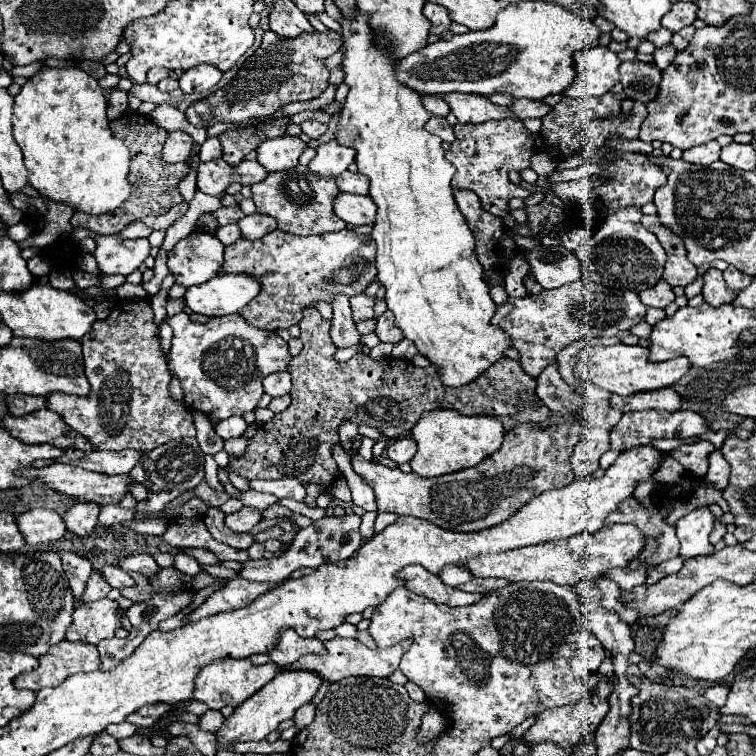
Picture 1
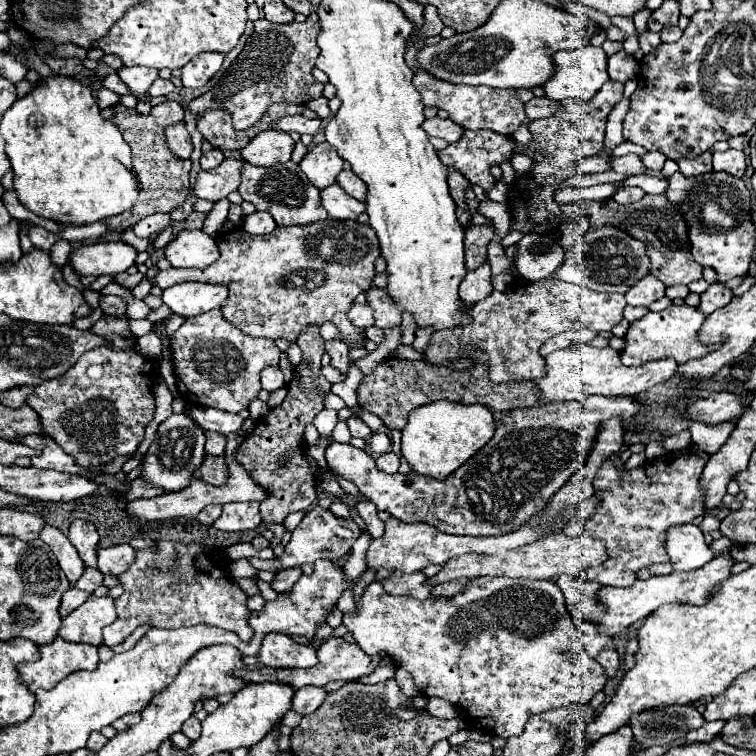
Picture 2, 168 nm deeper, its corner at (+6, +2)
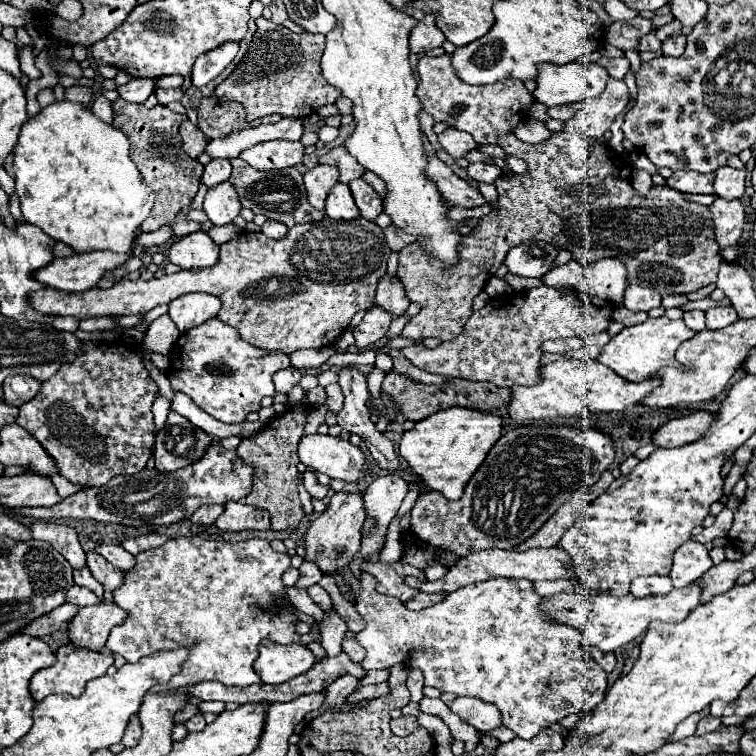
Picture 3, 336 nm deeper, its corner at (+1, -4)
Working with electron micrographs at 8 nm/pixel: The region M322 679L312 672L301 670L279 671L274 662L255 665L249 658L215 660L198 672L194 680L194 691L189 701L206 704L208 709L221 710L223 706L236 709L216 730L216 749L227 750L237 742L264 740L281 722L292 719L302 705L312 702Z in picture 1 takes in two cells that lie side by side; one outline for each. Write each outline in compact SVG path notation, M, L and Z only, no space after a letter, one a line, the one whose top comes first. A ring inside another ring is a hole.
M249 658L215 660L213 663L207 664L196 675L194 691L192 691L189 701L203 702L208 709L212 710L221 710L226 705L238 707L244 700L250 699L250 696L273 680L278 671L279 667L271 661L261 666L254 666Z
M278 671L273 680L250 696L250 699L235 707L233 714L228 718L224 718L224 722L215 733L217 751L227 750L228 746L234 746L237 742L264 740L272 731L278 729L281 722L292 719L298 708L312 702L322 682L322 679L312 672Z

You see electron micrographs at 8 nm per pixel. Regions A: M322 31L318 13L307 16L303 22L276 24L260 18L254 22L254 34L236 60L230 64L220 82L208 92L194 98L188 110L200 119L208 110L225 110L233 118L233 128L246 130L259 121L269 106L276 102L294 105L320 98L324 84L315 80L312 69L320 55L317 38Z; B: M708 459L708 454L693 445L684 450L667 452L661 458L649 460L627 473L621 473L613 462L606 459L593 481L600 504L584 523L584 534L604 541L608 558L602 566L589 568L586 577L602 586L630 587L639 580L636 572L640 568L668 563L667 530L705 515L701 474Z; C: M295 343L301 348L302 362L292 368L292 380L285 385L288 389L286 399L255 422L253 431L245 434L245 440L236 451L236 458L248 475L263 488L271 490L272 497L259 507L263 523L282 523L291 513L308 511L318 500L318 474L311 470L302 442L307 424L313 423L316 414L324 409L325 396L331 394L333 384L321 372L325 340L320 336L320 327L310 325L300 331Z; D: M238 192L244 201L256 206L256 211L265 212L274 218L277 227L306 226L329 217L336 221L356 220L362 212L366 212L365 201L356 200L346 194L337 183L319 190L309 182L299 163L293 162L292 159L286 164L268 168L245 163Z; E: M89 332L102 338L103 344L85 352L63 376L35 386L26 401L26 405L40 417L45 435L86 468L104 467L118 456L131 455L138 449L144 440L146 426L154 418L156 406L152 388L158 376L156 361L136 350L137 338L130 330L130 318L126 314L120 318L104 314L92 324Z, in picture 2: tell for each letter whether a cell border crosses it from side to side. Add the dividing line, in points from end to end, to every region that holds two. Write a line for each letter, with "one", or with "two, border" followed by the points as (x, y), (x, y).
A: one
B: one
C: one
D: two, border (321, 191), (321, 206), (329, 216)
E: one

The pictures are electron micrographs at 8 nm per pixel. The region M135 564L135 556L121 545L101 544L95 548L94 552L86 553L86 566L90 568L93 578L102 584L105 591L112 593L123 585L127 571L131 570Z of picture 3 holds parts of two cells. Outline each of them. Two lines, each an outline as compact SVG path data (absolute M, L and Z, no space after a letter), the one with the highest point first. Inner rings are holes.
M101 544L95 548L94 552L103 556L115 568L124 570L125 573L136 564L135 556L127 552L121 545Z
M95 552L86 553L86 566L90 568L93 578L102 584L105 591L113 593L124 583L125 571L115 568Z

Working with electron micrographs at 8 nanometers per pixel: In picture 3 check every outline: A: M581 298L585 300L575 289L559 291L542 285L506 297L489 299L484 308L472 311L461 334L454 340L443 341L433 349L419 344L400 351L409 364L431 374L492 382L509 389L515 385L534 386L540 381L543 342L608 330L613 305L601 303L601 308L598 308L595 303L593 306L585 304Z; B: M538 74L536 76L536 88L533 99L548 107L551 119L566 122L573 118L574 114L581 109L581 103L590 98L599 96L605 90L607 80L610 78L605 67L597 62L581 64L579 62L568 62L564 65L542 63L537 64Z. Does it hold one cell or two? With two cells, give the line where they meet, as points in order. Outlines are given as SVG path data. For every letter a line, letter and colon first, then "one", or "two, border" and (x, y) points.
A: one
B: two, border (580, 104), (572, 102), (548, 107)

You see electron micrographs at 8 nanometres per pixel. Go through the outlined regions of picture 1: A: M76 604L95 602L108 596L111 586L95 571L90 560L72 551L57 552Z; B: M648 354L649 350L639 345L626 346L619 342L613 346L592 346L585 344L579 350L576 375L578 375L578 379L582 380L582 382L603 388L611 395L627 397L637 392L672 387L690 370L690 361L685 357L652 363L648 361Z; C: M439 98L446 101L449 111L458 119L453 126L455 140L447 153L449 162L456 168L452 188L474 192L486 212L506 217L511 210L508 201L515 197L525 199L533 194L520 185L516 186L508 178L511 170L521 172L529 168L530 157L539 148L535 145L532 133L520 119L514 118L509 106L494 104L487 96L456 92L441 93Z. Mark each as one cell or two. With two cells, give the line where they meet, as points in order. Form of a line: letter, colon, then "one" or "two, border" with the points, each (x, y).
A: two, border (93, 569), (81, 596), (76, 600)
B: one
C: two, border (513, 118), (488, 119), (480, 123), (458, 122)

